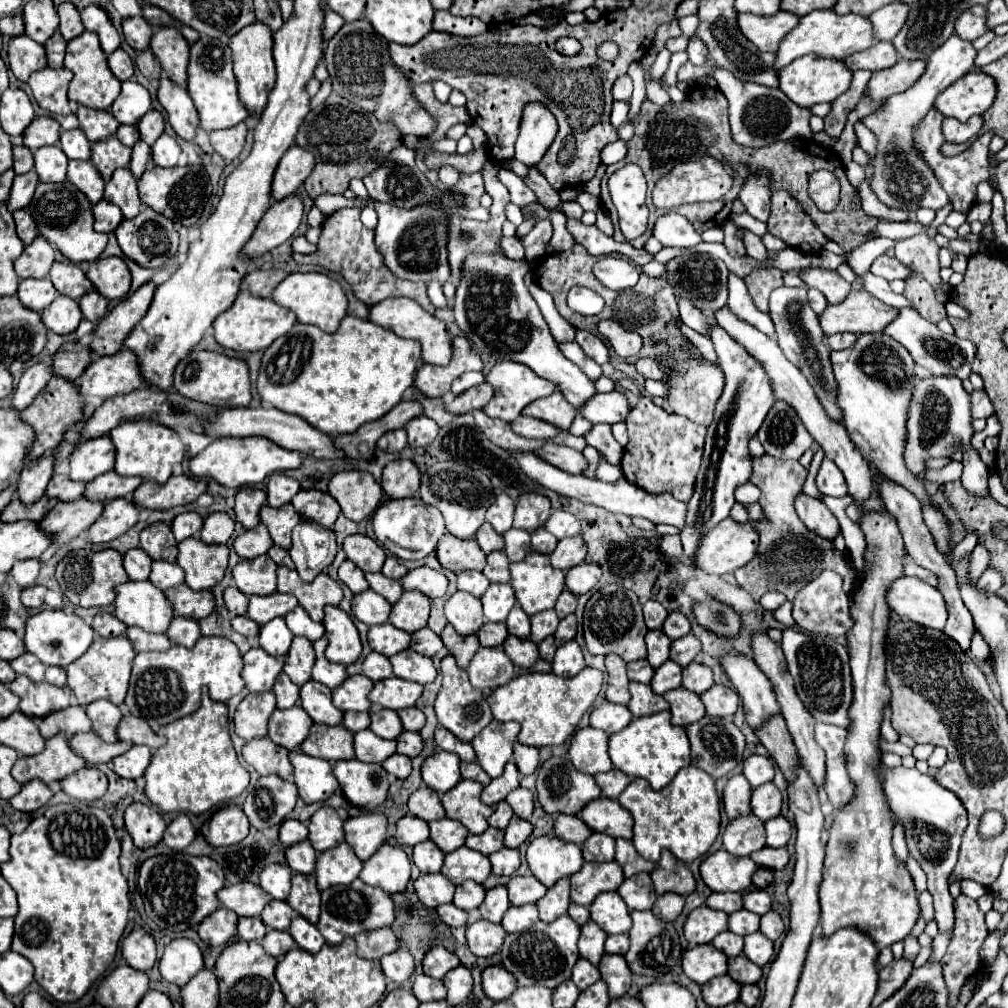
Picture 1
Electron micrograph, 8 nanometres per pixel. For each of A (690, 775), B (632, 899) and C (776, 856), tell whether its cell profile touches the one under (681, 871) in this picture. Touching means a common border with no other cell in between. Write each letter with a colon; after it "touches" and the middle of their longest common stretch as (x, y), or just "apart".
A: touches (673, 856)
B: touches (653, 884)
C: apart

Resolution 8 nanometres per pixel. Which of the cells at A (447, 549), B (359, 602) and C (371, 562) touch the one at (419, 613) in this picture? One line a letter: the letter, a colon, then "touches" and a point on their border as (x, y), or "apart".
A: apart
B: touches (390, 612)
C: apart

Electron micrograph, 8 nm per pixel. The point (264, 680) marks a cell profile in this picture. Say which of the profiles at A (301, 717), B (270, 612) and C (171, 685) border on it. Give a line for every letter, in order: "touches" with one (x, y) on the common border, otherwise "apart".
A: apart
B: apart
C: touches (241, 670)

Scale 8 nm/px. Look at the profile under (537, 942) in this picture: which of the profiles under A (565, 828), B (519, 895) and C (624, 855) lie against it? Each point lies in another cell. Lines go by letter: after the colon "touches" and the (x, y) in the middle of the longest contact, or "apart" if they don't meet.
A: apart
B: apart
C: apart

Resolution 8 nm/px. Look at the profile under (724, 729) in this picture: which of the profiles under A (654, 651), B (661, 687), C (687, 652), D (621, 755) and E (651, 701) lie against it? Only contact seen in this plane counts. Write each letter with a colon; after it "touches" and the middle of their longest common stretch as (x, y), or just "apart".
A: apart
B: apart
C: apart
D: touches (689, 745)
E: apart

